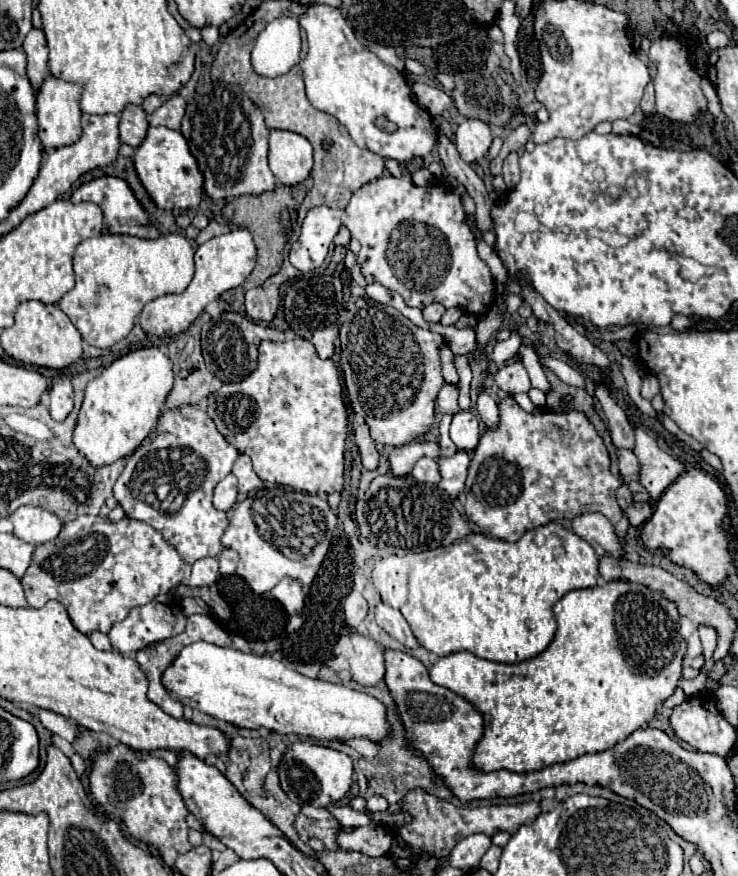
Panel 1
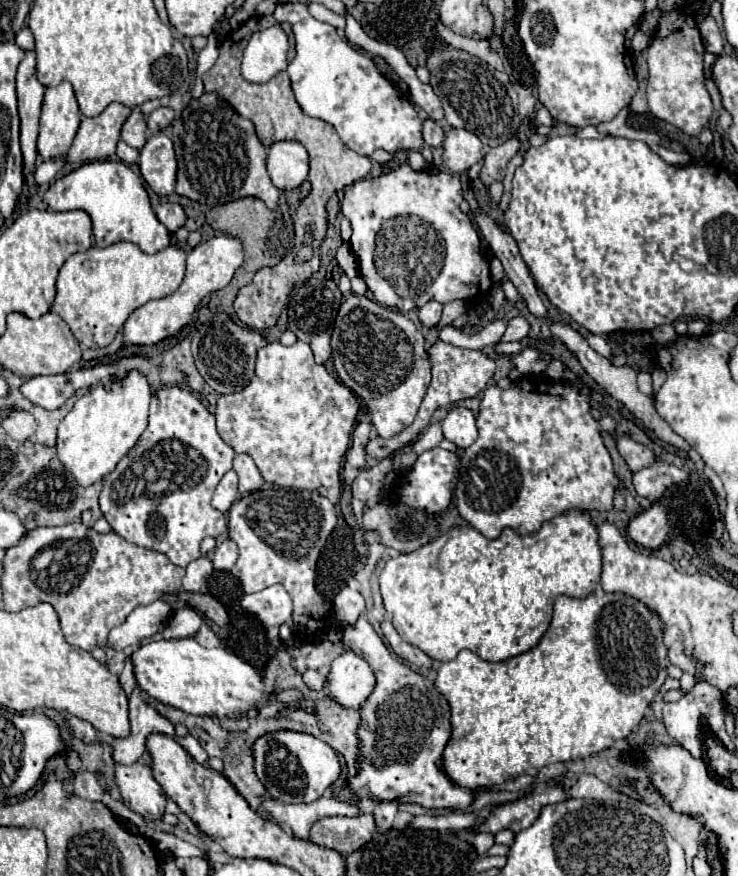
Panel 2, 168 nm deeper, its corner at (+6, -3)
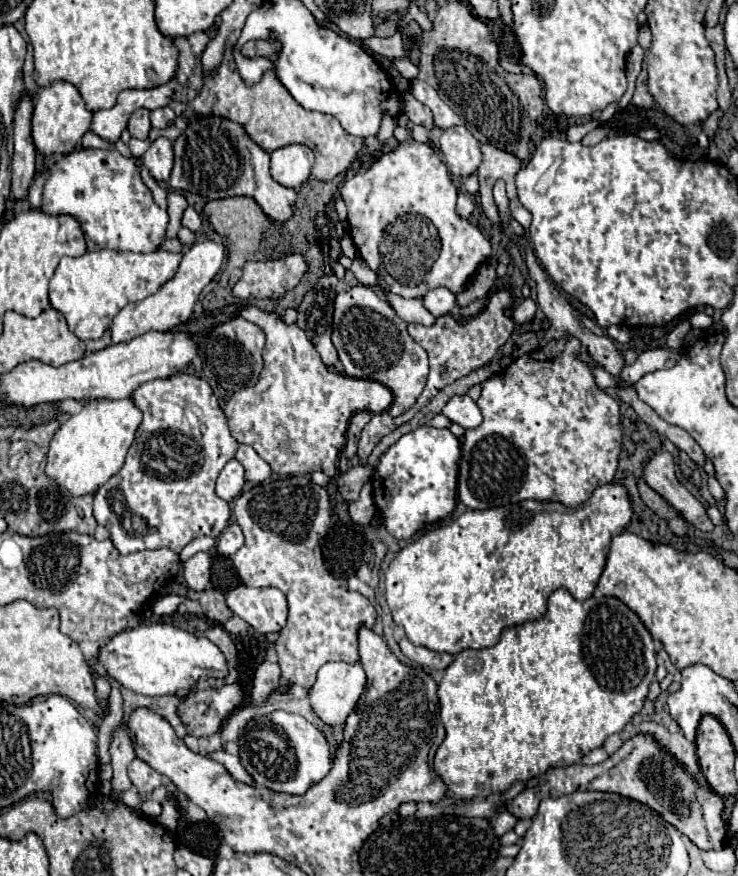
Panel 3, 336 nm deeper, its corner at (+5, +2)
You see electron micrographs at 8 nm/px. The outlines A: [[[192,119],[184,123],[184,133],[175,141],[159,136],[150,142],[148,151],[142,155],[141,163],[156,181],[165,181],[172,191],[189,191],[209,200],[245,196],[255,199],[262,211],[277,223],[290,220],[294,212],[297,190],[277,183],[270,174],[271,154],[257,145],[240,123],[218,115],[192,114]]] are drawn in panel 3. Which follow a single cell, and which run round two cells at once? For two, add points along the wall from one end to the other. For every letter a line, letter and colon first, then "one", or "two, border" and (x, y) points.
A: two, border (173, 142), (173, 162), (167, 181)

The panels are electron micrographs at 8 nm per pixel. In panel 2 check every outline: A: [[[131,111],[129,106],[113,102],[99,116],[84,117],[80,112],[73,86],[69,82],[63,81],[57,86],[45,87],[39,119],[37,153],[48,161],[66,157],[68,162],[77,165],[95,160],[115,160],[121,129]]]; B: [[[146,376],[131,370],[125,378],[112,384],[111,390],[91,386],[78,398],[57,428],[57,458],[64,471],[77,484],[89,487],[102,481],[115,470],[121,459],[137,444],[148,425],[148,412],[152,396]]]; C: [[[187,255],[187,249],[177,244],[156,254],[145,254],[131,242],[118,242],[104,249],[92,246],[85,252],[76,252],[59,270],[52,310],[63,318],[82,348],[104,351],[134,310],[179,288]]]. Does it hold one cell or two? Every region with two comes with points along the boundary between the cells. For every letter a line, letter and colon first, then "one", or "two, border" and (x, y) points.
A: two, border (83, 116), (80, 119), (66, 156)
B: one
C: one

